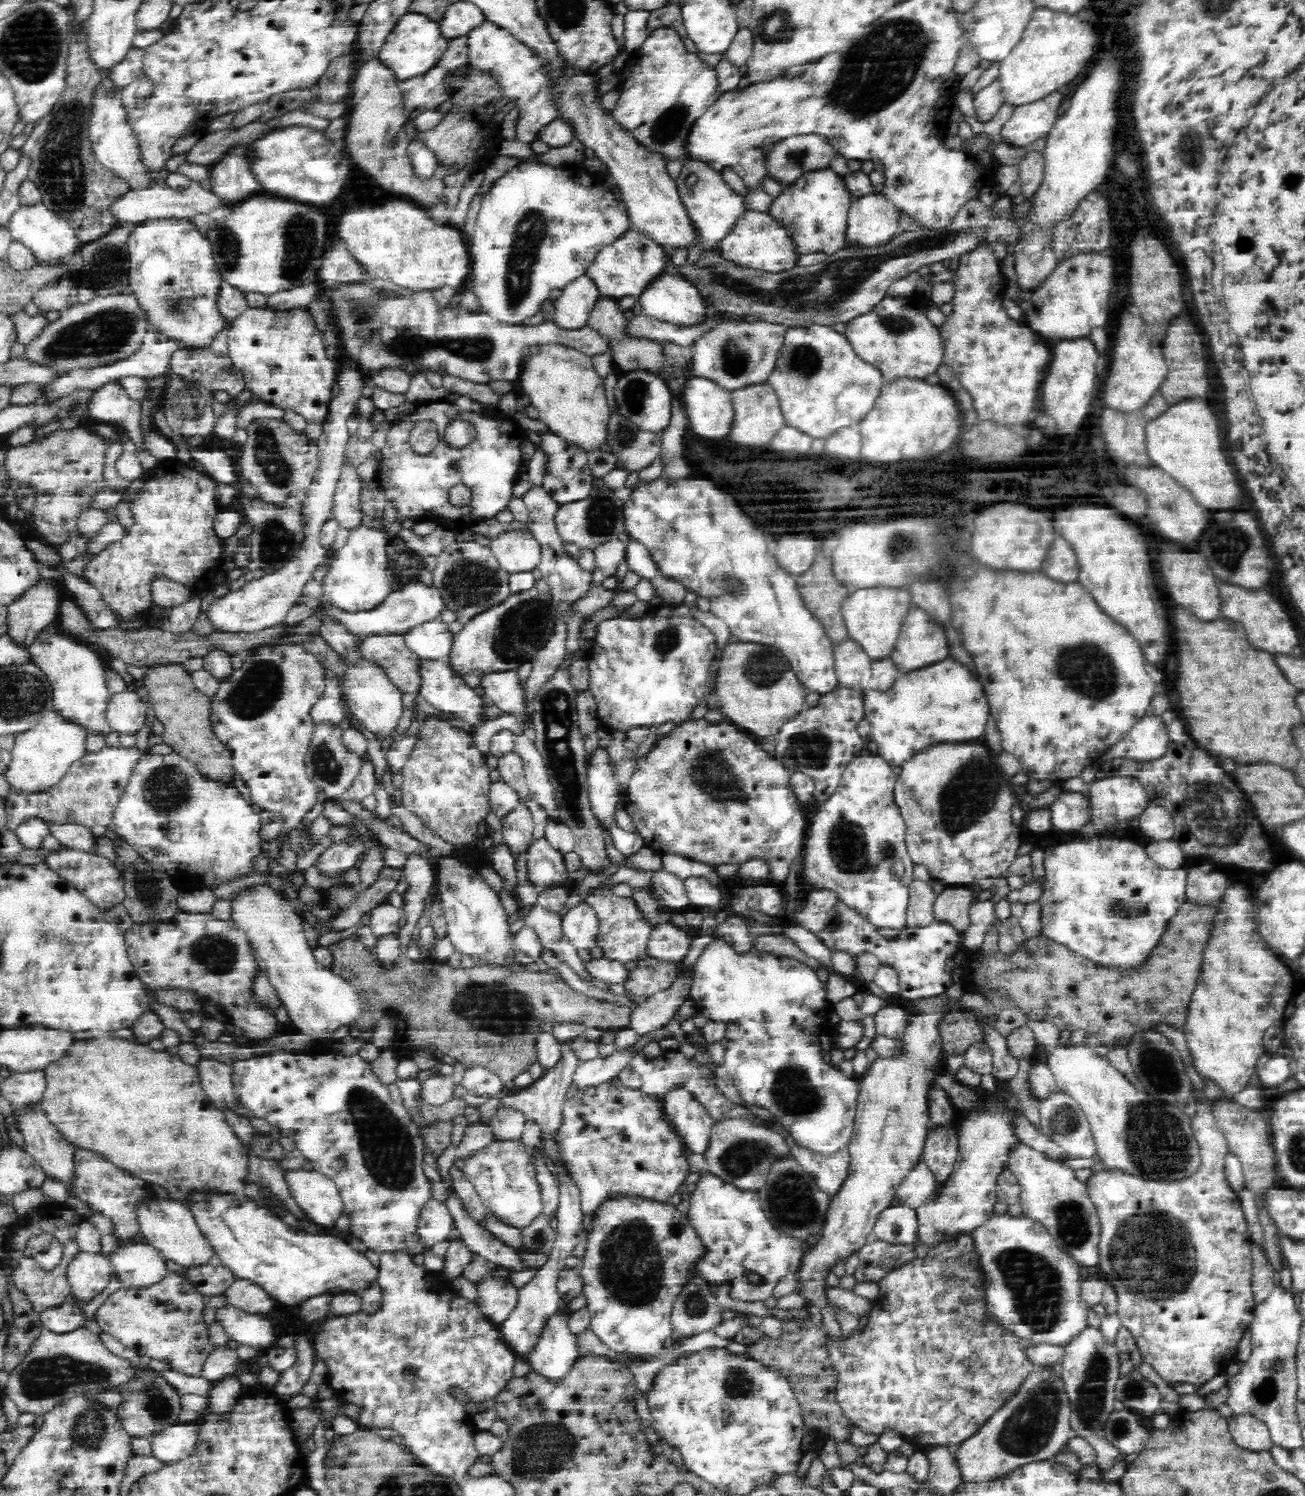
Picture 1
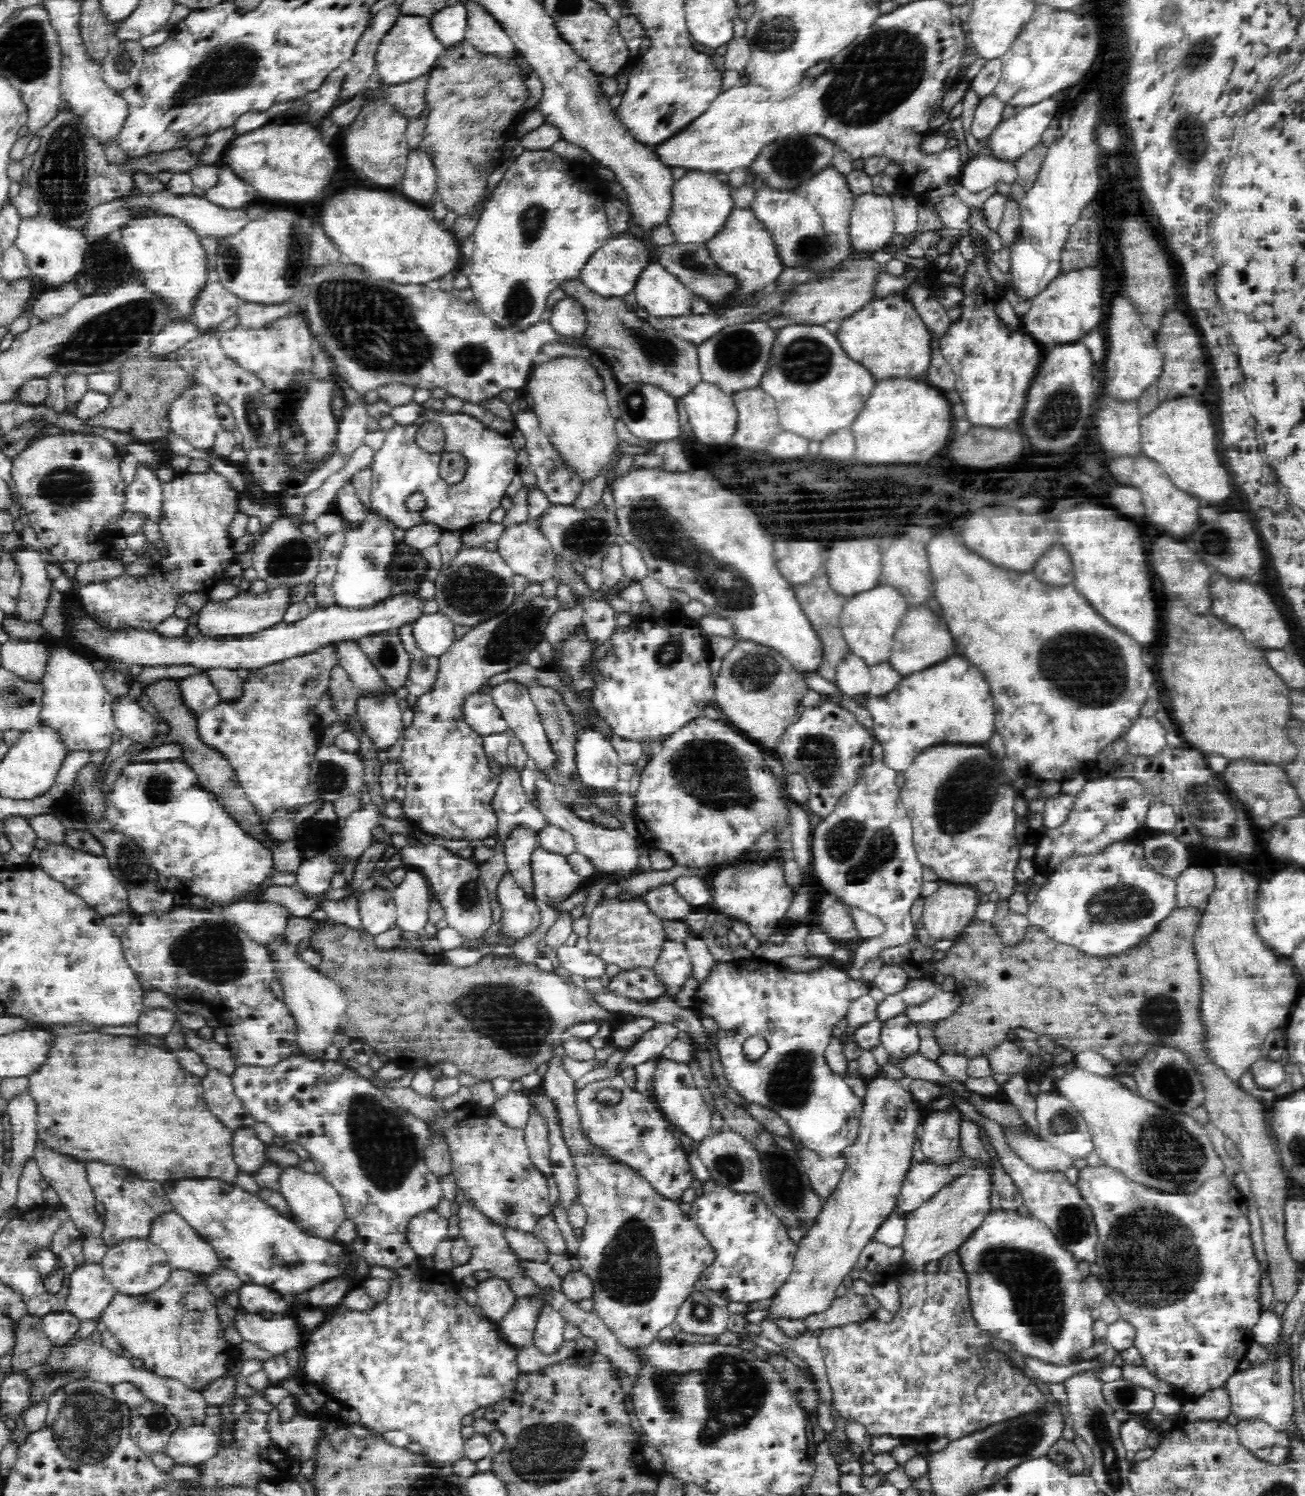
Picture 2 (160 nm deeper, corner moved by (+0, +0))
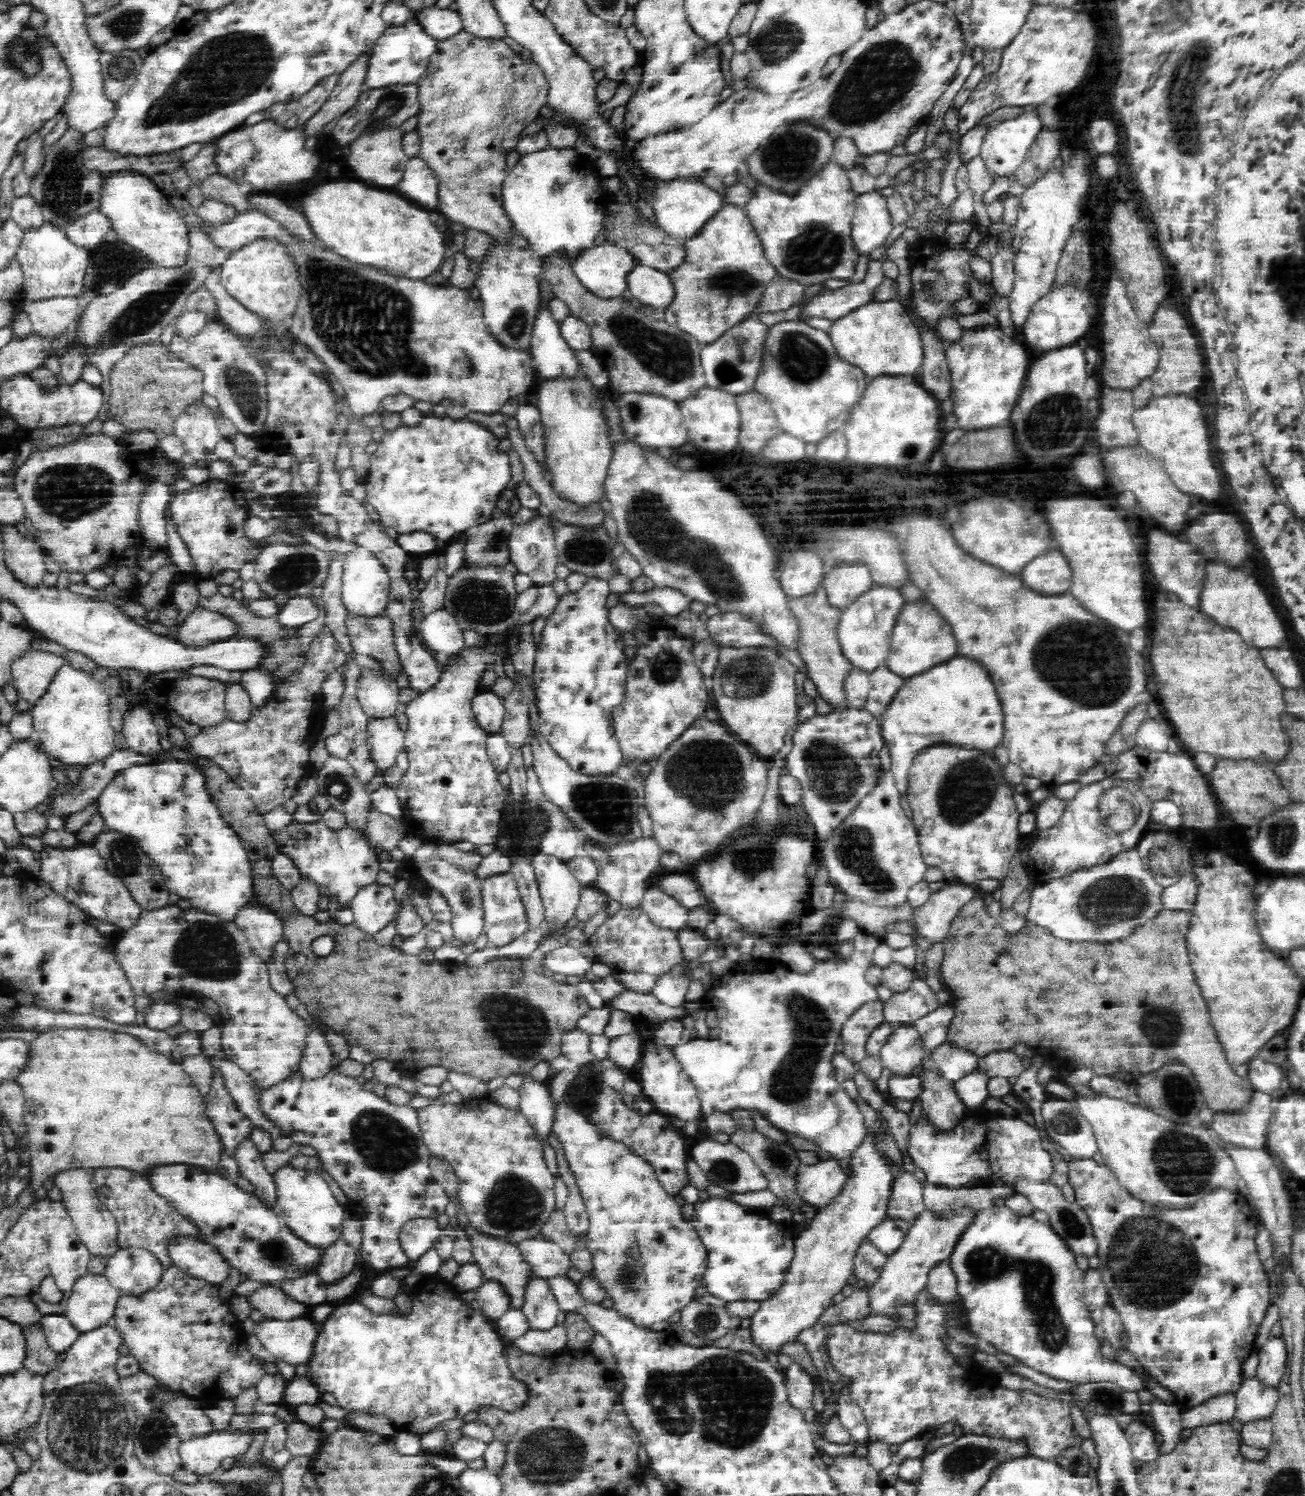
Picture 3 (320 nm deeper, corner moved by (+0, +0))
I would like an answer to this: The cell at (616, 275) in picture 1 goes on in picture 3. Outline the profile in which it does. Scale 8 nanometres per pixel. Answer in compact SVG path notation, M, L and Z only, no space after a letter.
M607 242L587 248L574 260L571 269L590 292L609 299L623 295L628 289L626 278L636 263L629 249Z

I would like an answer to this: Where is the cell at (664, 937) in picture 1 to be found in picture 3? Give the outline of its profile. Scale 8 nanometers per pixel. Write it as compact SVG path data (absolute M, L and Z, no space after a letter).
M682 957L677 965L656 977L652 994L666 1006L673 1008L683 1006L687 1002L685 996L689 994L690 982L701 980L702 976L703 972L700 968Z

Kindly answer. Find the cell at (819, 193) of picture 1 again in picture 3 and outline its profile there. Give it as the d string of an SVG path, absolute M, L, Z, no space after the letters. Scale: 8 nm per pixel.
M832 157L792 195L758 184L744 209L778 277L796 280L806 287L832 278L847 282L853 276L860 257L851 239L856 197L849 176Z

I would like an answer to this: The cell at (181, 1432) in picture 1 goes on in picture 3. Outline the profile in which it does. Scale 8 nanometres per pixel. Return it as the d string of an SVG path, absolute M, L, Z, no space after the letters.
M214 1430L204 1436L181 1440L178 1452L182 1467L202 1478L214 1470L221 1470L221 1461L237 1459L246 1453L257 1430Z

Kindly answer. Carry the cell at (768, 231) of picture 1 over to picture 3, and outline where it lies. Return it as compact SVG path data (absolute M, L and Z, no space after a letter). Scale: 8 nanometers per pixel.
M726 203L693 239L686 240L686 262L668 275L674 283L674 300L664 320L692 335L702 346L727 328L743 321L756 308L761 294L778 277L766 259L762 241L745 209Z

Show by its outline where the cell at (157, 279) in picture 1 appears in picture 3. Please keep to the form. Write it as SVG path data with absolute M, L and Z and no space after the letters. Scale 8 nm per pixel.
M123 171L106 177L102 188L100 209L110 217L112 229L118 234L120 242L130 246L128 250L136 250L146 258L144 262L158 268L180 268L186 264L190 252L188 223L176 209L166 200L152 179L136 173Z

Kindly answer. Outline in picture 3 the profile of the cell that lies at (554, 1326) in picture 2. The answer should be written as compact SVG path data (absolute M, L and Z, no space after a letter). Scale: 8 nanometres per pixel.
M532 1276L521 1308L530 1329L546 1331L556 1326L560 1310L554 1295L547 1289L545 1279Z

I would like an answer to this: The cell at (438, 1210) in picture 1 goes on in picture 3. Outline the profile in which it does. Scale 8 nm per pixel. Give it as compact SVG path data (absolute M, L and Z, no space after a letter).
M415 1218L401 1228L400 1244L411 1263L418 1260L427 1250L434 1248L442 1234L435 1218Z

